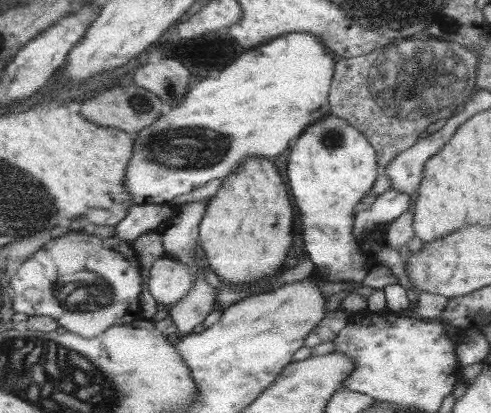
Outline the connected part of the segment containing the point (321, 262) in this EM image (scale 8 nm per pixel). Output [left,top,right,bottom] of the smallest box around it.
[288,113,379,282]

